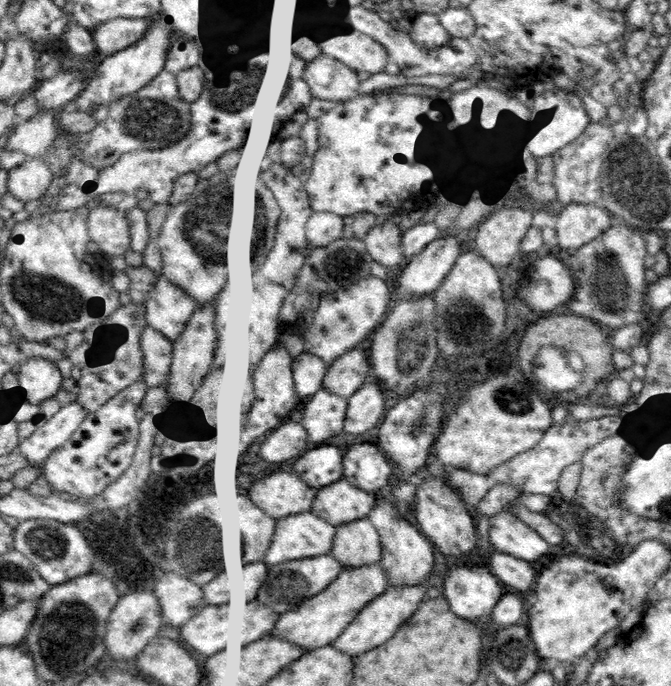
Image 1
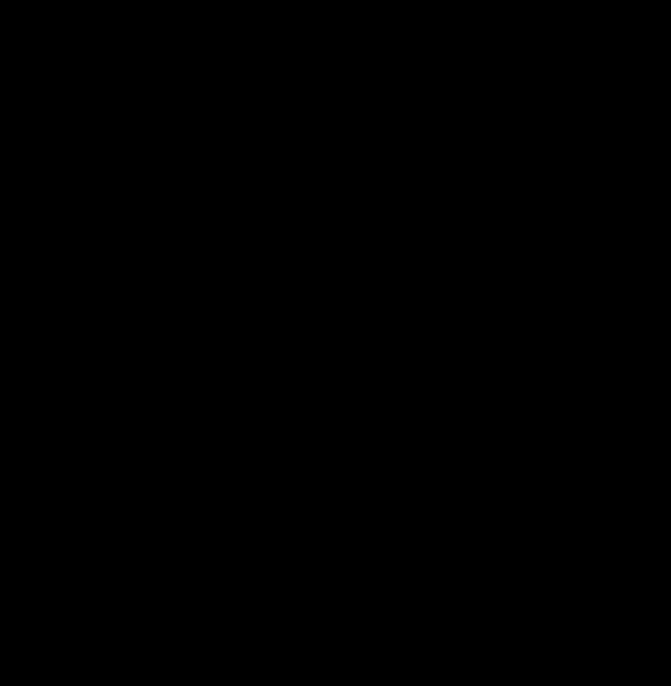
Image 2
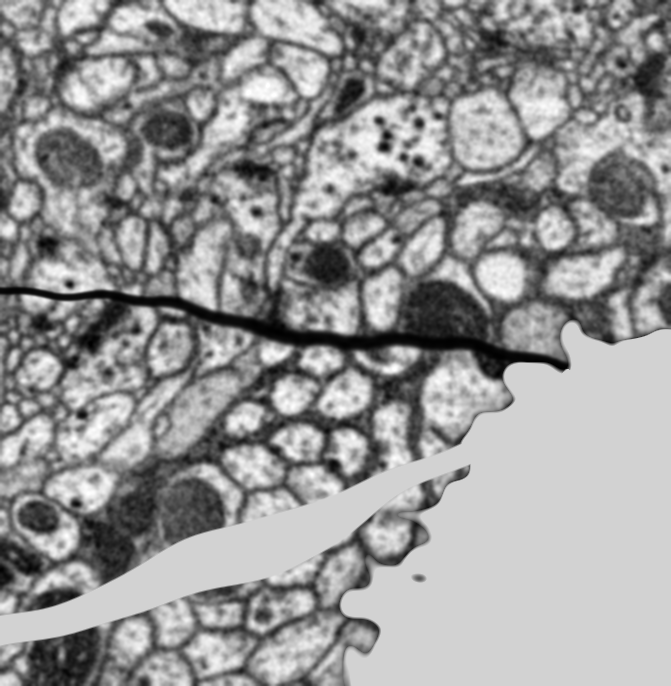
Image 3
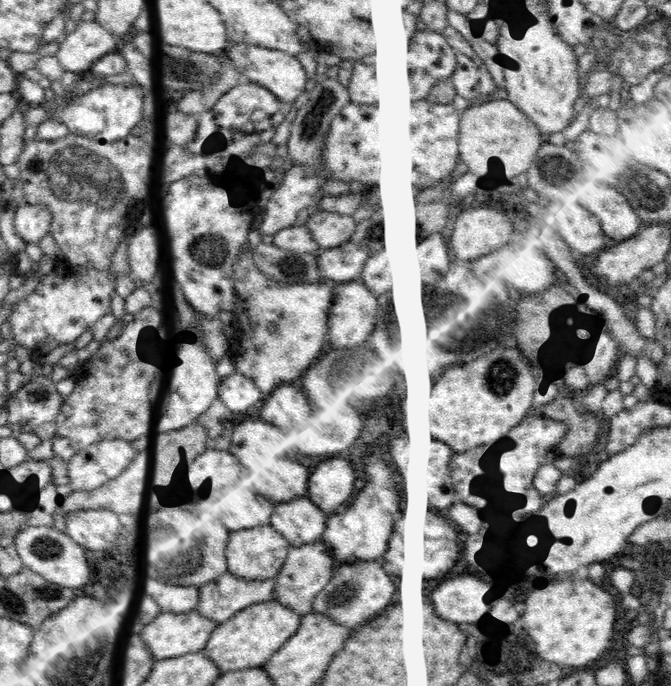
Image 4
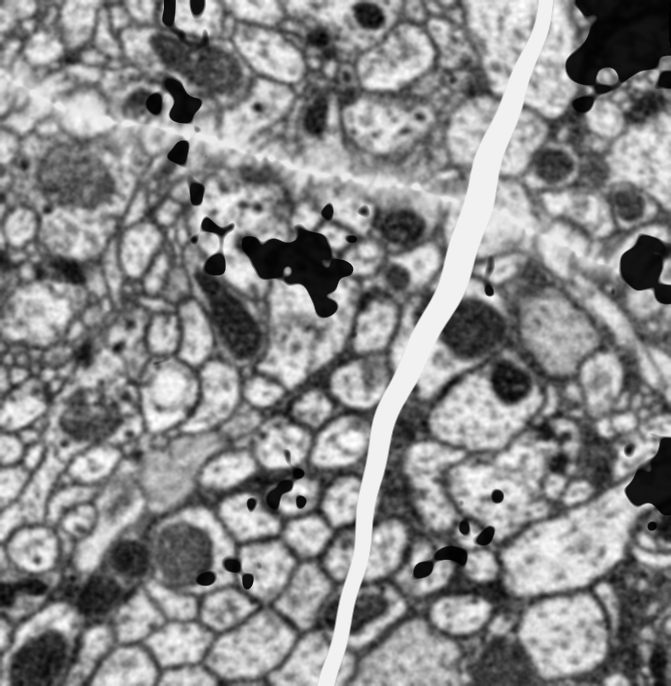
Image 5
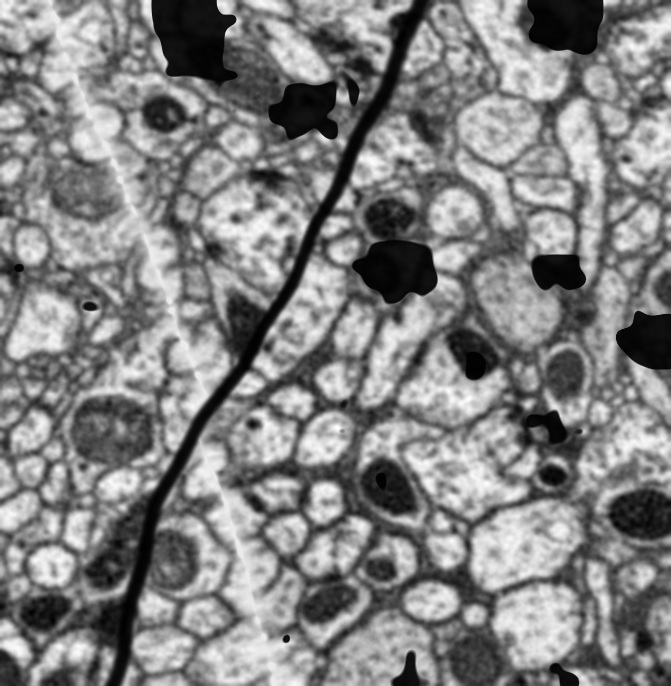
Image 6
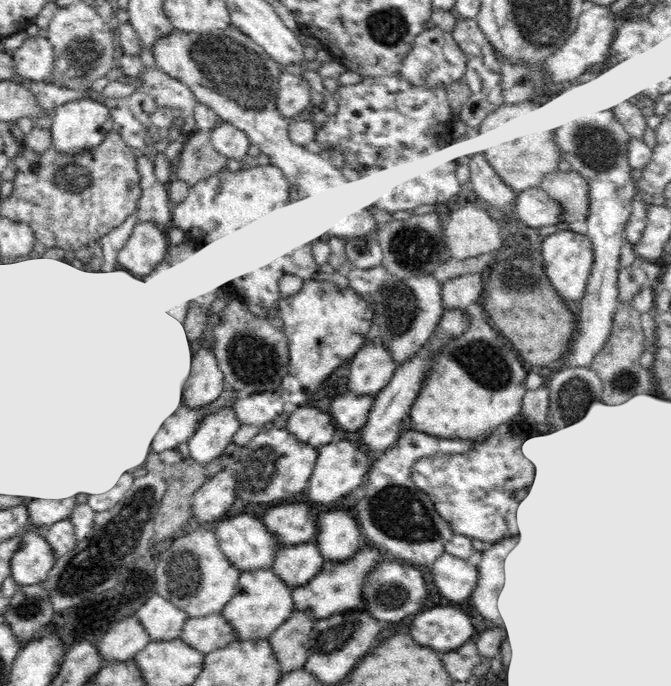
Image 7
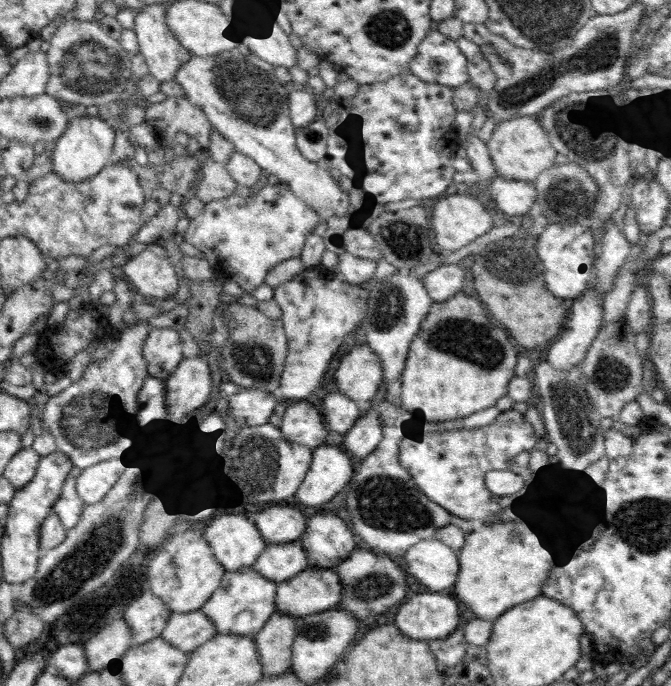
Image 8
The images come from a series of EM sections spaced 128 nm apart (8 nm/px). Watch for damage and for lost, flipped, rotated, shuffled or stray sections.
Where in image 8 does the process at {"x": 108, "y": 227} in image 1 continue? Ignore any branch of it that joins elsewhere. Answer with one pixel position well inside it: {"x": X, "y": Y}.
{"x": 152, "y": 273}

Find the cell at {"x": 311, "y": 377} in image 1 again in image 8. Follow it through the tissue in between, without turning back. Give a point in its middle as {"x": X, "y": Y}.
{"x": 250, "y": 408}

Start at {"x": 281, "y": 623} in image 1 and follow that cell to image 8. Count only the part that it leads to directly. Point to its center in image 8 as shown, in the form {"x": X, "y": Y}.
{"x": 226, "y": 667}

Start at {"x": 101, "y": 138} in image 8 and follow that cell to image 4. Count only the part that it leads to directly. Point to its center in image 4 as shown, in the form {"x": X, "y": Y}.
{"x": 106, "y": 114}

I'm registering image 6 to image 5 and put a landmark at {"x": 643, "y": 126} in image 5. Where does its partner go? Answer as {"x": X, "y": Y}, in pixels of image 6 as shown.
{"x": 638, "y": 118}

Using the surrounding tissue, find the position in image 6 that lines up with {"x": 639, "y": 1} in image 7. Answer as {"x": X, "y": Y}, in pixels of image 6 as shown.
{"x": 641, "y": 6}

